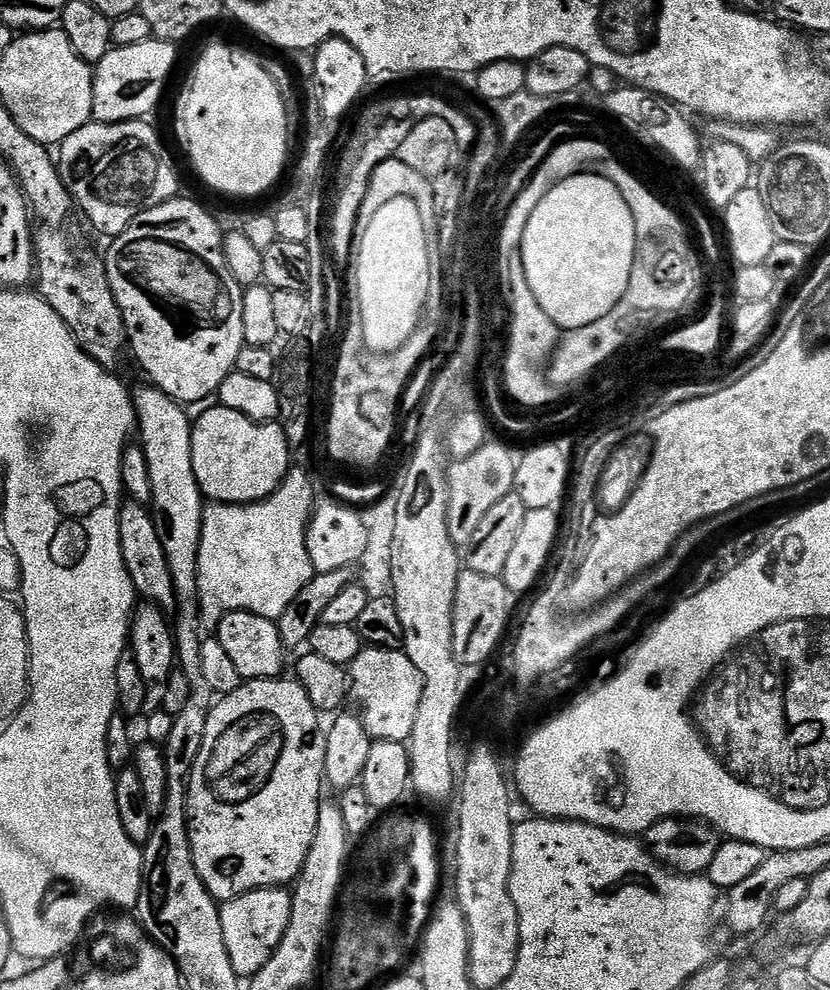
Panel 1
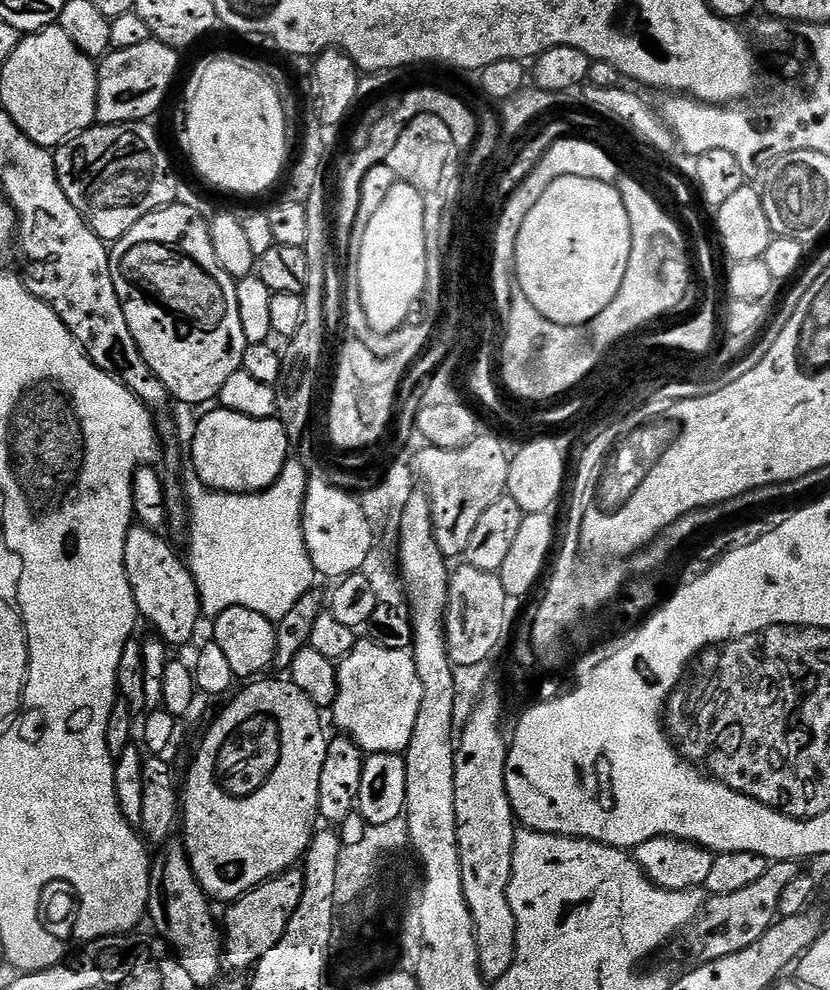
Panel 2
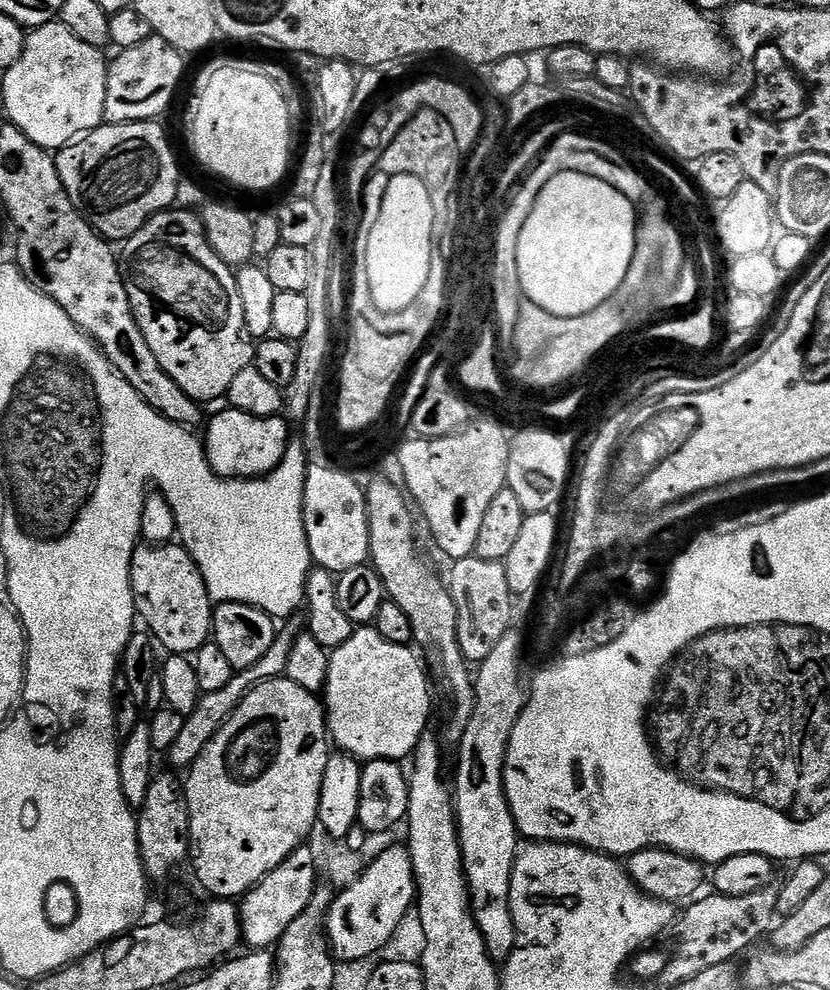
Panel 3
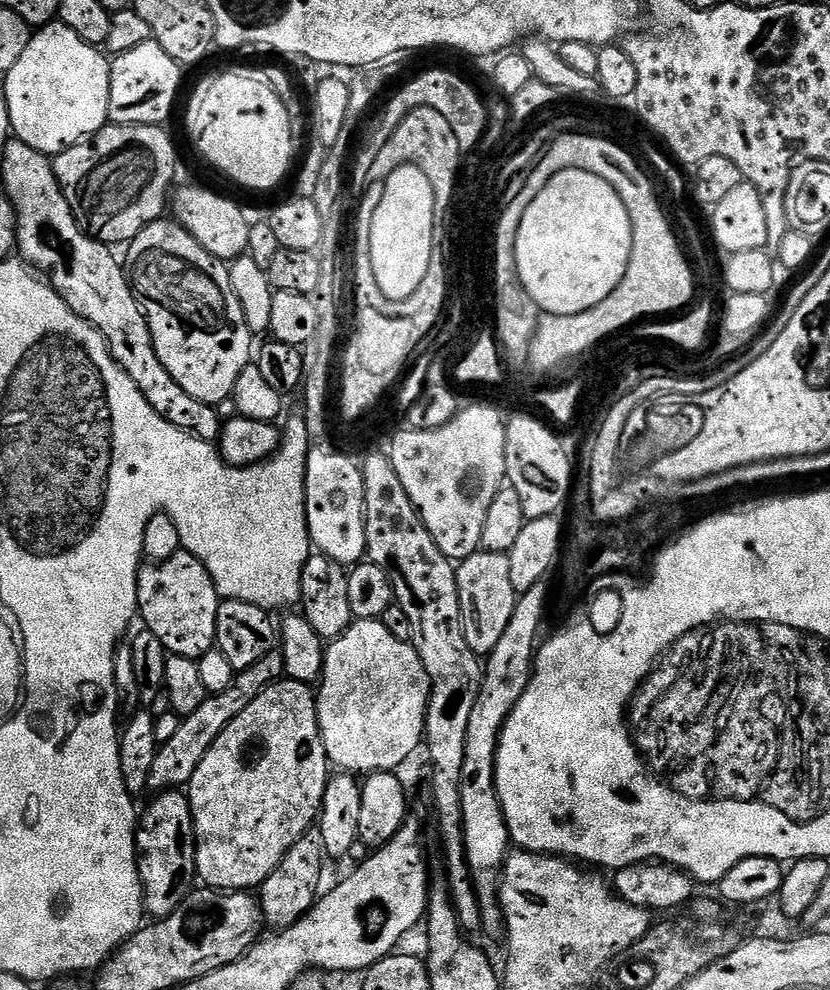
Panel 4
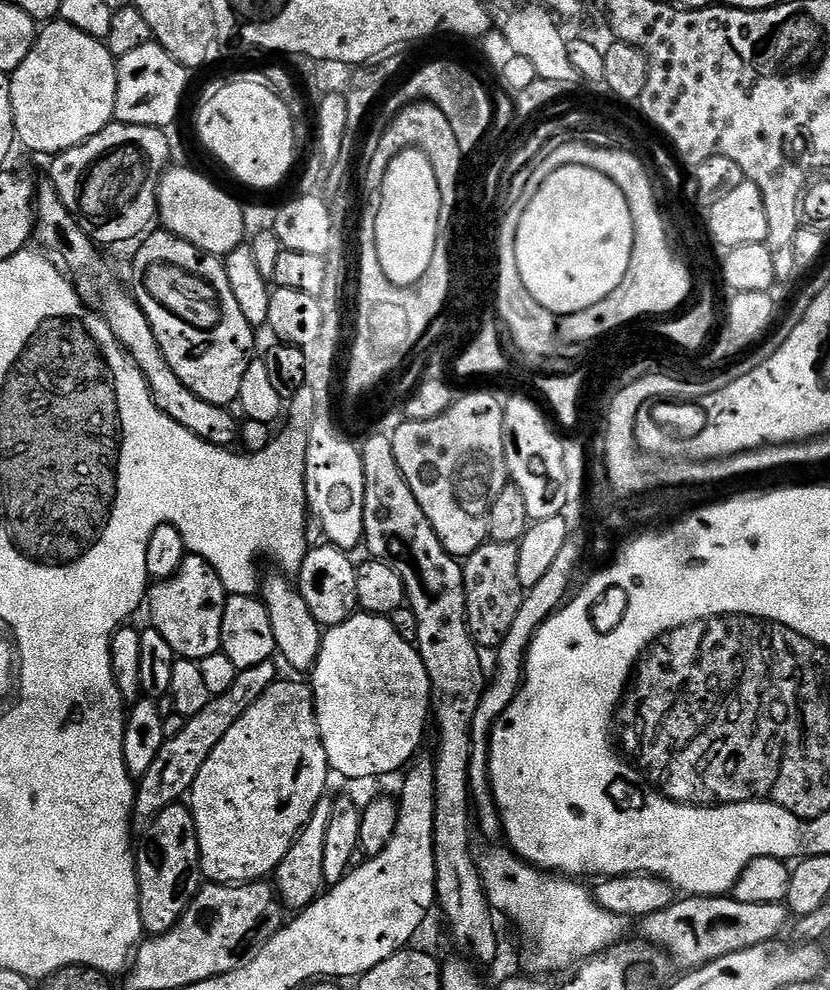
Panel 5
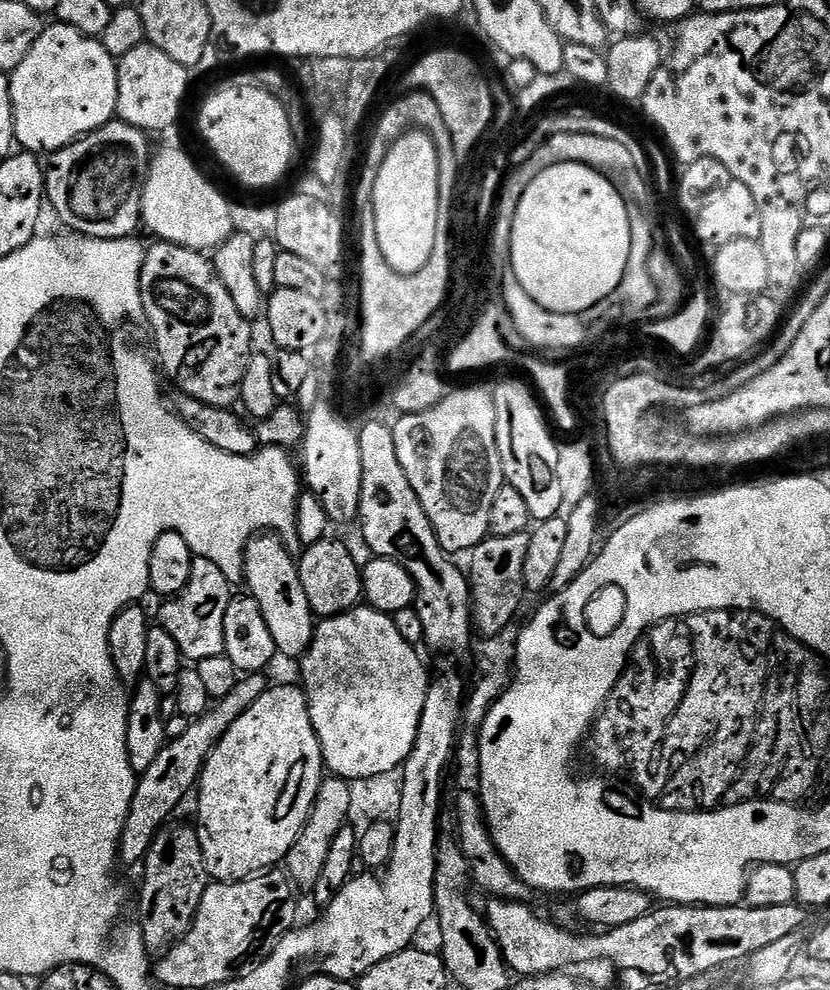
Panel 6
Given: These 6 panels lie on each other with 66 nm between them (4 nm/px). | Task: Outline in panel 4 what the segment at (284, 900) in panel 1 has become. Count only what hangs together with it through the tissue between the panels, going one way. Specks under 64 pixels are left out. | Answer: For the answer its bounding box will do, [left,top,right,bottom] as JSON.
[258,831,326,930]

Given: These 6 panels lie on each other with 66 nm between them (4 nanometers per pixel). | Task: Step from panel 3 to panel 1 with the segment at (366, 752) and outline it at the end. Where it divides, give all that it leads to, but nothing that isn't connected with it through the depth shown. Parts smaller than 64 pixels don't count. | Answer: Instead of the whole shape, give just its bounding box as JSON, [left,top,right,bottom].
[350,646,422,742]

